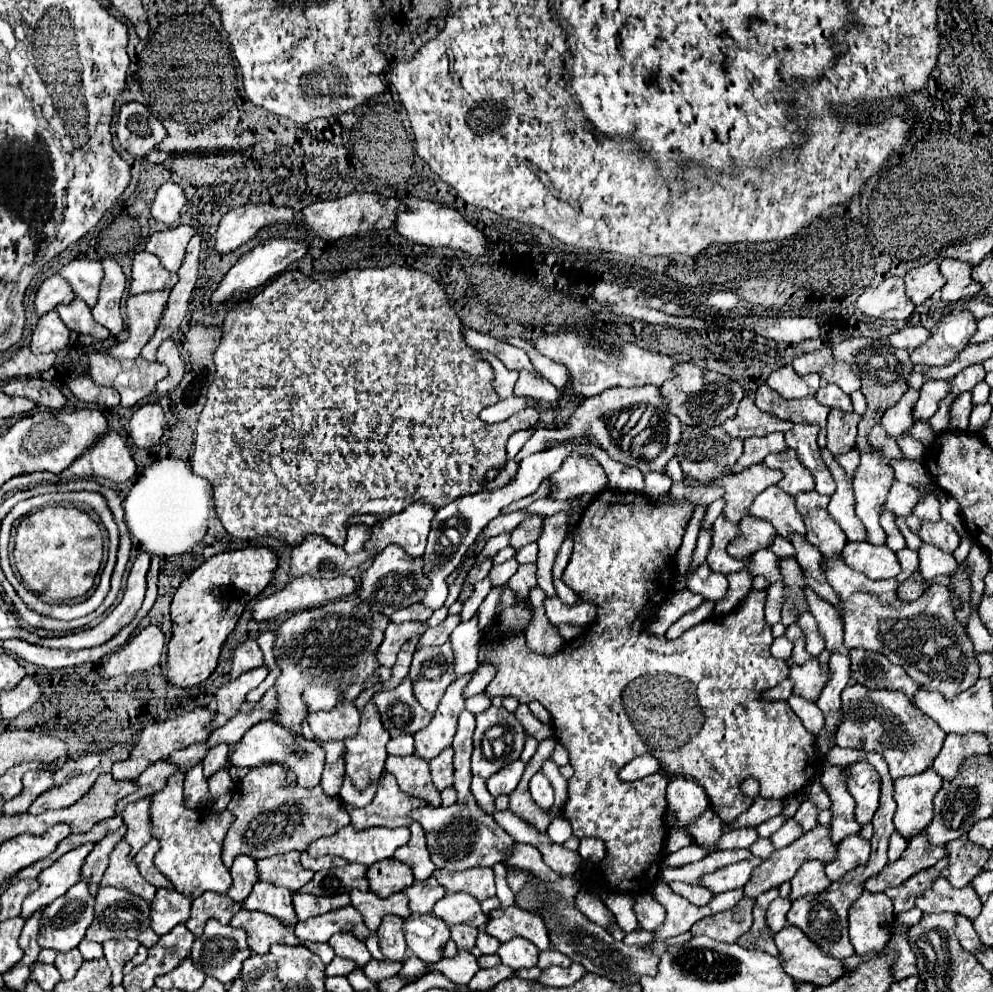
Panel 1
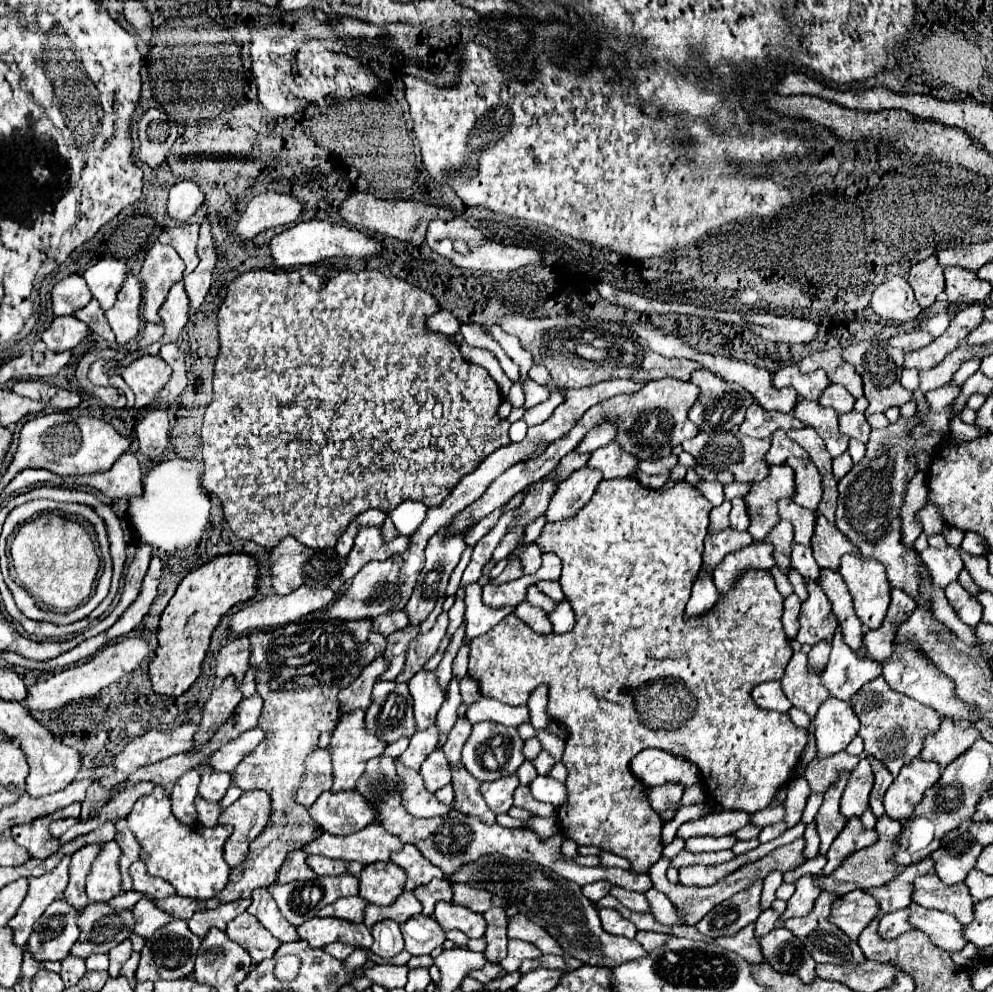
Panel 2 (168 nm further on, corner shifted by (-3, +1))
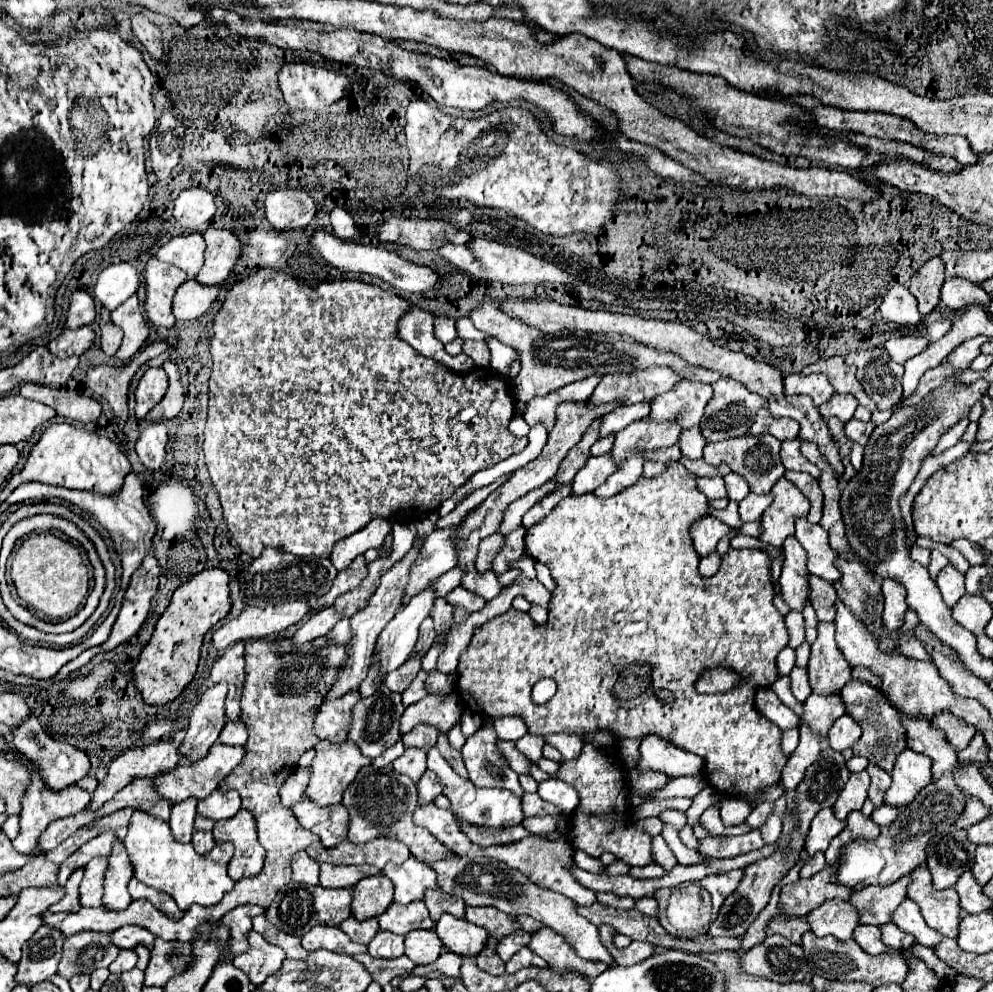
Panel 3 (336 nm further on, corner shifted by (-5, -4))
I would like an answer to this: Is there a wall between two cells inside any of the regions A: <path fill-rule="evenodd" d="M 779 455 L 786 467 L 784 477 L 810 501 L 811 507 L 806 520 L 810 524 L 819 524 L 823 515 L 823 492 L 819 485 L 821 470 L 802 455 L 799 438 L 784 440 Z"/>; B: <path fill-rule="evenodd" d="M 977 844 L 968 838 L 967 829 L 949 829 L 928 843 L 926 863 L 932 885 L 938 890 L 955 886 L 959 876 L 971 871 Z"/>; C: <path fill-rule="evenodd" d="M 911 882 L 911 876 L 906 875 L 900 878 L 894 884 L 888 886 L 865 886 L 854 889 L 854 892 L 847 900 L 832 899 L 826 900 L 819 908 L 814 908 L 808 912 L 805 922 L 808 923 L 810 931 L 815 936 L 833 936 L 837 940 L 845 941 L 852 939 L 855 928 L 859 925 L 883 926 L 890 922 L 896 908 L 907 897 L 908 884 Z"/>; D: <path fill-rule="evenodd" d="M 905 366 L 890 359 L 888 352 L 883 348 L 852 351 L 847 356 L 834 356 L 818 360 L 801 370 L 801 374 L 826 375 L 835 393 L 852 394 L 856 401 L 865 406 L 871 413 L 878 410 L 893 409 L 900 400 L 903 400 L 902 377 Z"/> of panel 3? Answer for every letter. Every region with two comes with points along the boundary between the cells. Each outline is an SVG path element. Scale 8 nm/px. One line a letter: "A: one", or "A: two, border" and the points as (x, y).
A: two, border (786, 471), (791, 469), (807, 472), (818, 481)
B: one
C: two, border (846, 901), (858, 912), (859, 924)
D: two, border (845, 357), (844, 361), (856, 369), (858, 382), (877, 408)

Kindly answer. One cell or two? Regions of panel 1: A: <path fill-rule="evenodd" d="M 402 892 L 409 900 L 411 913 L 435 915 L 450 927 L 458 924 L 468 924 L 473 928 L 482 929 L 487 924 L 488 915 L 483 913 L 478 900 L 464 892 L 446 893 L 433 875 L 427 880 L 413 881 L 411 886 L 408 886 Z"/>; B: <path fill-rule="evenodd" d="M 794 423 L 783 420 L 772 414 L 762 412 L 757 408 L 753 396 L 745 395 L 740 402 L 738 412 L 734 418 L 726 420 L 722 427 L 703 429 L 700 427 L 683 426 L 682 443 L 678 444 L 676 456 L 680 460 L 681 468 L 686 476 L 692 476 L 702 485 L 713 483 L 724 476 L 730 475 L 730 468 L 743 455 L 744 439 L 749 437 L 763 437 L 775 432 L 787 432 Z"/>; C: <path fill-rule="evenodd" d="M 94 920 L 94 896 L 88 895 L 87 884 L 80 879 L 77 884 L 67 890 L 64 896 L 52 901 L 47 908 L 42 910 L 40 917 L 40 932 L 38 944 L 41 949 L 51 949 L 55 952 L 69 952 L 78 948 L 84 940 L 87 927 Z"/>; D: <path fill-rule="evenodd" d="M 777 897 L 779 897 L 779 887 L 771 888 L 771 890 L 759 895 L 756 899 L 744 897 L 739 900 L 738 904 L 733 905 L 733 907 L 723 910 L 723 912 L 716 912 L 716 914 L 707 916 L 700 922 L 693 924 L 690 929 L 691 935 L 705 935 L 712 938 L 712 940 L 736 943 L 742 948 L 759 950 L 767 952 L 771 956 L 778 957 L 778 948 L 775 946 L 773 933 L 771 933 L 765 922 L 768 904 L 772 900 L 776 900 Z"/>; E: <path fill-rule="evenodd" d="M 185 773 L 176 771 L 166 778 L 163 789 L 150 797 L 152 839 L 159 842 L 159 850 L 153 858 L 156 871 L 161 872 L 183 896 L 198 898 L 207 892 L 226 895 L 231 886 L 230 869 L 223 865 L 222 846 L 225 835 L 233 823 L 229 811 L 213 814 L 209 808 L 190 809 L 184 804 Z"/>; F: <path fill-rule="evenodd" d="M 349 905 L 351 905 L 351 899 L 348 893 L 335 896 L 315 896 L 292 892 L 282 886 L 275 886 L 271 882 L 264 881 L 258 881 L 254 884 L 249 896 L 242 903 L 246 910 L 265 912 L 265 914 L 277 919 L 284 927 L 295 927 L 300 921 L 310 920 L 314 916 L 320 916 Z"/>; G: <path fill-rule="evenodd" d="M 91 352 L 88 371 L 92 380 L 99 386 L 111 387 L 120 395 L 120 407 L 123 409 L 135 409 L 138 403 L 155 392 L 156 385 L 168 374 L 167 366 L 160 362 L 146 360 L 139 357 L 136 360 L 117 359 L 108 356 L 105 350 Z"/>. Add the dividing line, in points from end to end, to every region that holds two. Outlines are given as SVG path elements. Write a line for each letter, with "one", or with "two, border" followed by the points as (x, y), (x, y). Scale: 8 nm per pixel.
A: two, border (446, 893), (434, 904), (431, 913)
B: two, border (722, 426), (722, 429), (727, 434), (743, 440)
C: one
D: two, border (755, 899), (752, 923), (736, 942)
E: one
F: two, border (293, 892), (291, 895), (292, 906), (300, 920)
G: one

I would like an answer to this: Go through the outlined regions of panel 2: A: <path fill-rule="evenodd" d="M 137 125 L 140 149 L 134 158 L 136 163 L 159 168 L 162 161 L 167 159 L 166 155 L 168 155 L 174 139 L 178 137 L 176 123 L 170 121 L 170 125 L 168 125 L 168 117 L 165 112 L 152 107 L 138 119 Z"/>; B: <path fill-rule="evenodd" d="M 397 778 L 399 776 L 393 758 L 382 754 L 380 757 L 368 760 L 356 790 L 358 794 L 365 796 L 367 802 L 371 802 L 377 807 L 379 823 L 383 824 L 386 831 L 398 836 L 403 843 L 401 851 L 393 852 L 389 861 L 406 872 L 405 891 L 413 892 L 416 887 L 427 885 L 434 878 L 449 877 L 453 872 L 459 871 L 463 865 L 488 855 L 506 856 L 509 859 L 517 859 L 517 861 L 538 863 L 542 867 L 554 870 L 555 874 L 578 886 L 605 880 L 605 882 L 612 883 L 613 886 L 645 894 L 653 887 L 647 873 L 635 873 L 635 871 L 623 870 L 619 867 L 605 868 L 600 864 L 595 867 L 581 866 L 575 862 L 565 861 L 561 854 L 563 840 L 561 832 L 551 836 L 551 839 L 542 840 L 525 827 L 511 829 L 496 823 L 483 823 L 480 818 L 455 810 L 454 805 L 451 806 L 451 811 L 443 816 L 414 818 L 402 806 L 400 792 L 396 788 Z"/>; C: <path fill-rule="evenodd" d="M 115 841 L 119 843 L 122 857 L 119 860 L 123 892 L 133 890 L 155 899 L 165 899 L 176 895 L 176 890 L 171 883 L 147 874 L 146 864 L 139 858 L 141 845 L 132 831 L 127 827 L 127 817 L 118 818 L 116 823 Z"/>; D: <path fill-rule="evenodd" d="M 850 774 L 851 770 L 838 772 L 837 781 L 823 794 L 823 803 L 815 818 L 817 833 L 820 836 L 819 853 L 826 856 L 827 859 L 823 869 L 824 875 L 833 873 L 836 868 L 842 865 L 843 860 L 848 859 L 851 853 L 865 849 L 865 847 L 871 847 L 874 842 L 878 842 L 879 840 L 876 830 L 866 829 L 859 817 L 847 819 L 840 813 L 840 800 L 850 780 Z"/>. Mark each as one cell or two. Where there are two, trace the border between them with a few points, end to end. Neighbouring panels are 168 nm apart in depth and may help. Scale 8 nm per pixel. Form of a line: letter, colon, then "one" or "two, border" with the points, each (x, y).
A: one
B: two, border (403, 844), (411, 842), (446, 876)
C: two, border (138, 857), (128, 868), (133, 889)
D: two, border (849, 819), (835, 837), (825, 855)

